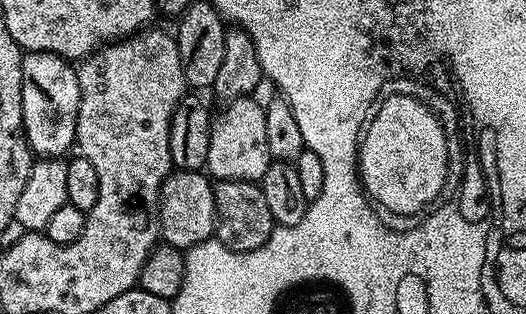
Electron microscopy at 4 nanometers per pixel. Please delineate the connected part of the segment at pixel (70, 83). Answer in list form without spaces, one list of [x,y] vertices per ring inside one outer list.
[[[24,52],[23,58],[22,118],[28,147],[40,158],[67,157],[73,151],[76,142],[76,123],[80,105],[78,71],[58,54]]]

